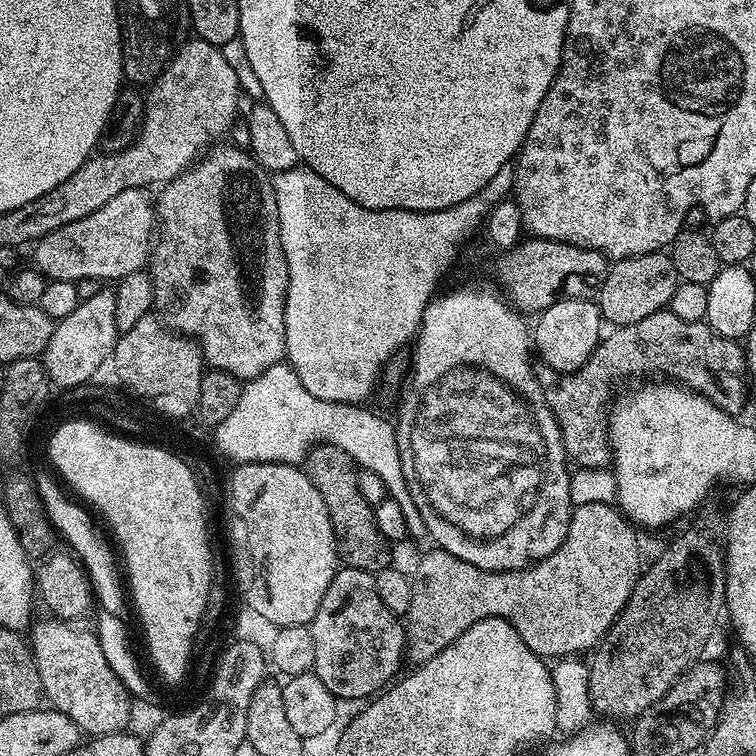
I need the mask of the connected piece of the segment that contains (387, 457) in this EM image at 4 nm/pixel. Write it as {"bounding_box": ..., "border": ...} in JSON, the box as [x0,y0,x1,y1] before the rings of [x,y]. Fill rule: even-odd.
{"bounding_box":[220,362,428,540],"border":[[[284,362],[270,366],[270,370],[258,374],[258,378],[247,381],[241,387],[238,406],[234,406],[234,411],[226,418],[228,424],[220,428],[220,444],[224,444],[226,454],[243,457],[248,464],[274,462],[299,465],[309,450],[318,444],[333,444],[346,450],[360,468],[374,470],[378,478],[382,478],[390,499],[402,506],[408,536],[416,540],[428,536],[422,514],[418,514],[418,506],[414,506],[414,496],[406,484],[406,474],[402,472],[396,425],[391,419],[383,420],[368,406],[316,398],[310,390],[306,390],[306,386],[302,386],[295,370]]]}

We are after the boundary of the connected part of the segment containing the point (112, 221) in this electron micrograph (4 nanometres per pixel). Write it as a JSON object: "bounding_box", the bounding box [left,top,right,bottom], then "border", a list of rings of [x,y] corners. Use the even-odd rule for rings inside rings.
{"bounding_box":[31,188,157,282],"border":[[[147,188],[122,190],[122,194],[110,198],[94,214],[86,214],[78,222],[66,222],[66,226],[58,226],[58,230],[37,240],[31,249],[31,263],[48,280],[119,282],[126,274],[139,272],[149,263],[157,228],[153,193]]]}

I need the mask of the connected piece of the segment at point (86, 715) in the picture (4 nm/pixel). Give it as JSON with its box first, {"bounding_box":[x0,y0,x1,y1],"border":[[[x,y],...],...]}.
{"bounding_box":[30,616,132,736],"border":[[[53,616],[46,618],[37,619],[30,628],[30,647],[45,699],[51,707],[75,722],[85,735],[105,736],[125,731],[132,714],[132,696],[111,669],[100,640],[89,629],[76,628],[80,626]]]}

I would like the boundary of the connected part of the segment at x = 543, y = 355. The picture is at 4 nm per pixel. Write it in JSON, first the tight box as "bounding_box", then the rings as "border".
{"bounding_box":[530,298,602,372],"border":[[[566,298],[554,302],[546,311],[535,317],[536,328],[531,329],[530,340],[539,363],[556,372],[573,372],[583,366],[602,339],[600,305],[595,299]]]}

